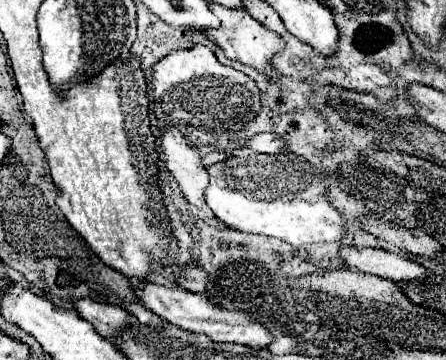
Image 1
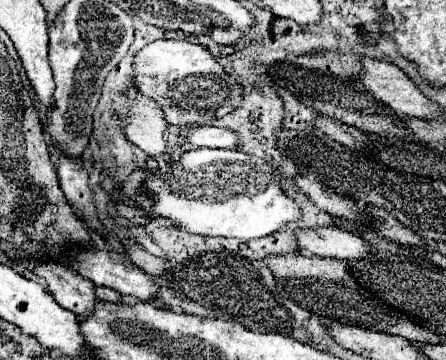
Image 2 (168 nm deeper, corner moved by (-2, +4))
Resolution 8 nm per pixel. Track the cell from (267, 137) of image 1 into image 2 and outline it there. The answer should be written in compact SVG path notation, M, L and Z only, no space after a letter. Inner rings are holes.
M192 127L182 137L188 147L214 147L214 149L236 149L236 135L220 127Z

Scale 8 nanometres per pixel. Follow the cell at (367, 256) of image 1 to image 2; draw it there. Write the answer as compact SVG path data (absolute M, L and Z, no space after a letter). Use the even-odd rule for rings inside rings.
M318 227L318 229L296 229L296 243L300 251L318 255L318 257L336 257L342 261L364 259L370 251L358 235L338 229L338 227Z

